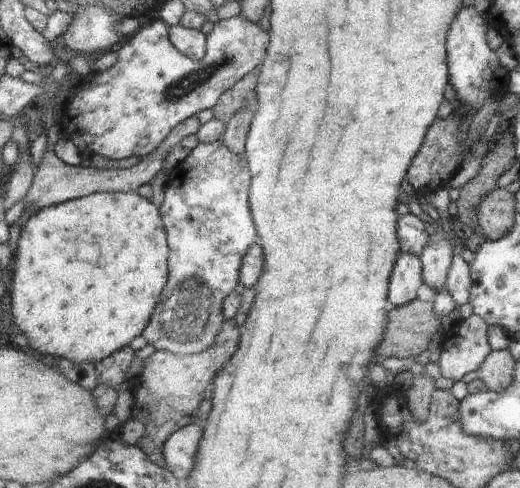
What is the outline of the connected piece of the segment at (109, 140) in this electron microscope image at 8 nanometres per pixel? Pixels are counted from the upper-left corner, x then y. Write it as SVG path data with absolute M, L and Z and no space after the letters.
M234 17L231 19L222 19L220 22L215 23L215 27L211 34L208 35L209 38L209 49L207 55L201 60L196 61L190 58L183 51L176 48L175 43L172 42L170 37L171 26L169 26L164 20L155 19L152 20L152 24L149 27L139 29L137 34L126 43L124 47L120 50L120 58L118 62L105 73L99 73L96 75L91 72L85 76L83 82L76 85L73 89L68 92L68 97L66 98L65 108L60 110L62 114L62 119L58 123L57 132L54 137L58 134L63 134L66 138L71 139L80 153L84 156L91 156L94 154L100 154L100 156L105 156L106 158L111 158L112 160L126 160L126 158L132 158L132 156L142 156L146 157L155 153L160 145L166 142L167 138L171 136L174 130L179 127L184 121L187 121L192 116L200 114L202 110L208 110L208 108L214 109L216 105L219 104L220 99L229 90L232 90L244 77L247 77L250 73L253 73L264 60L266 60L266 54L268 54L268 44L270 44L270 34L266 30L262 30L258 23L253 23L244 17Z

